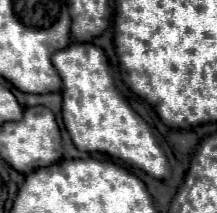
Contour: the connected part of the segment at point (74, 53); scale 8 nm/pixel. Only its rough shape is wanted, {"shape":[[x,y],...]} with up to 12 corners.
{"shape":[[104,50],[52,56],[74,146],[168,178],[150,126],[128,106]]}

